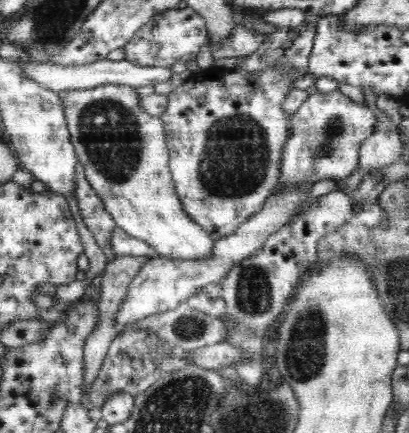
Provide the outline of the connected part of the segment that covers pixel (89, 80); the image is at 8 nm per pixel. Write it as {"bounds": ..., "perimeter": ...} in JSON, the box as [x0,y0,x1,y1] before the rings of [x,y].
{"bounds":[21,57,172,93],"perimeter":[[[108,57],[90,64],[82,66],[58,66],[54,63],[40,63],[29,61],[29,63],[21,63],[23,74],[28,78],[34,79],[40,86],[55,91],[56,93],[64,90],[83,90],[92,89],[104,84],[124,84],[135,88],[146,87],[146,85],[158,85],[162,81],[168,81],[172,77],[171,67],[141,67],[127,61],[110,61]]]}

